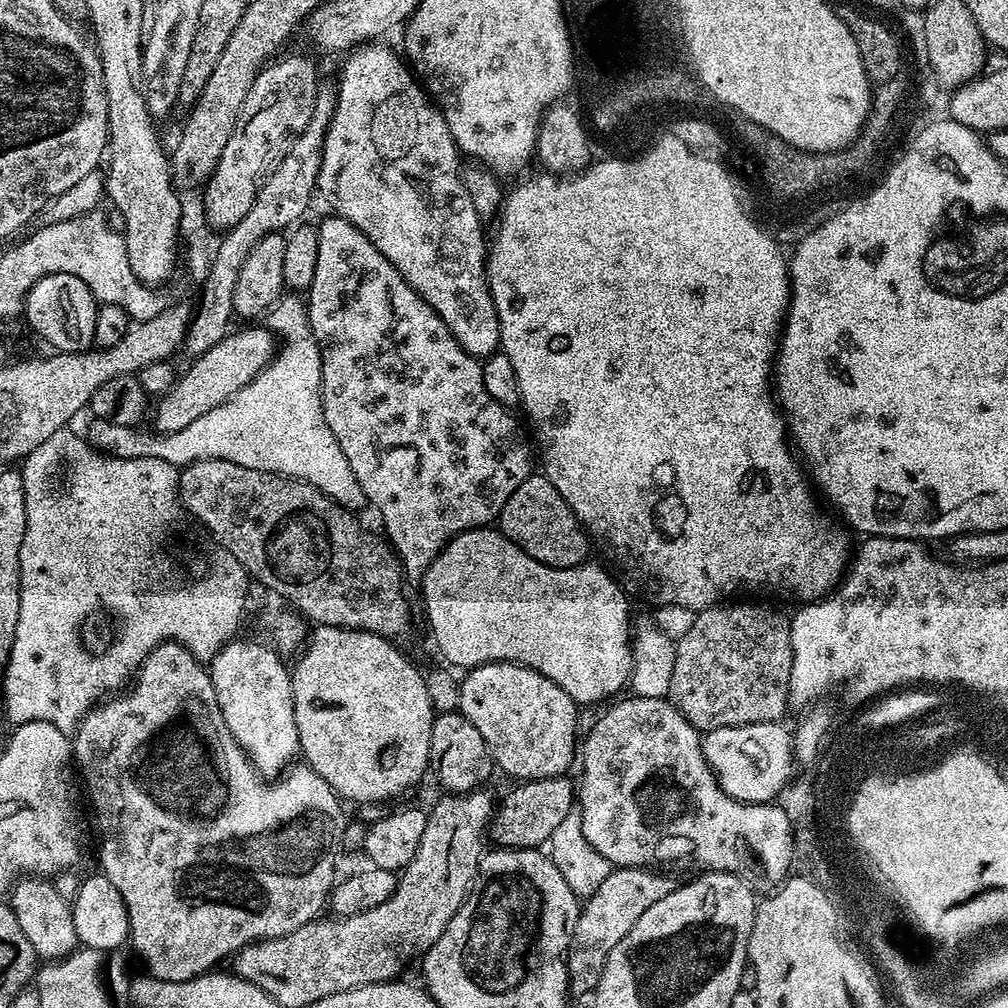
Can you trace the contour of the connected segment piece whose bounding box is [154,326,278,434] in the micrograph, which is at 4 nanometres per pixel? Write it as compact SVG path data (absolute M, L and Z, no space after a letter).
M267 327L260 330L229 331L210 350L191 361L185 374L182 374L171 389L155 401L157 433L177 432L185 426L190 426L194 418L202 418L206 410L214 410L214 406L222 406L242 386L254 382L258 374L267 368L268 363L278 351L278 340Z

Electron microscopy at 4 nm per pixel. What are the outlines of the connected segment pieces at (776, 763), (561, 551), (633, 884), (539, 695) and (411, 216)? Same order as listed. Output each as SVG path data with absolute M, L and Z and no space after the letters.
M758 722L746 726L722 726L703 733L704 757L726 795L743 804L767 804L775 801L776 795L790 784L794 774L794 751L792 732L784 726L780 722Z
M533 474L506 498L498 517L499 531L510 538L519 548L526 550L530 558L555 568L573 568L585 563L588 556L590 536L580 520L570 510L566 498L554 490L554 486L543 474Z
M613 867L602 886L583 901L568 947L568 987L573 997L595 993L610 950L630 934L630 926L634 926L654 902L662 902L662 898L672 892L674 881L662 873L651 868Z
M483 664L471 669L465 676L468 677L463 677L460 680L460 707L458 711L474 725L474 730L478 730L478 734L482 734L482 742L486 742L488 753L492 755L492 763L499 771L501 768L506 775L513 776L513 781L516 782L554 778L555 776L563 776L569 771L567 768L571 766L572 759L574 759L574 764L578 756L578 736L576 740L576 712L578 712L578 705L572 701L570 694L566 694L566 690L562 690L562 686L550 682L550 678L546 678L542 673L530 670L521 664Z
M369 42L360 45L359 48L349 51L340 72L340 85L335 85L336 109L332 115L332 121L328 127L328 133L324 139L324 150L322 152L322 166L318 174L316 187L319 195L324 195L326 203L332 207L331 211L341 216L346 222L350 222L359 232L366 234L370 242L380 253L391 262L394 270L402 274L402 278L420 297L436 311L438 318L446 322L450 334L460 345L477 358L487 358L500 348L500 319L498 310L494 306L494 298L488 289L488 273L486 271L486 236L484 240L484 228L478 210L474 210L474 202L470 202L470 194L466 194L466 186L460 181L462 164L456 161L458 149L454 138L448 132L448 127L435 103L430 102L425 89L418 83L417 77L387 48L384 42Z

